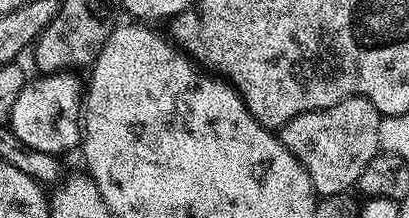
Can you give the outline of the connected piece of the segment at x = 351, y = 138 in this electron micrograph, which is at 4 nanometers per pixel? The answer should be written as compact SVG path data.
M347 98L330 108L302 112L279 127L280 142L306 168L317 195L343 194L355 187L366 164L380 150L382 115L365 98Z

